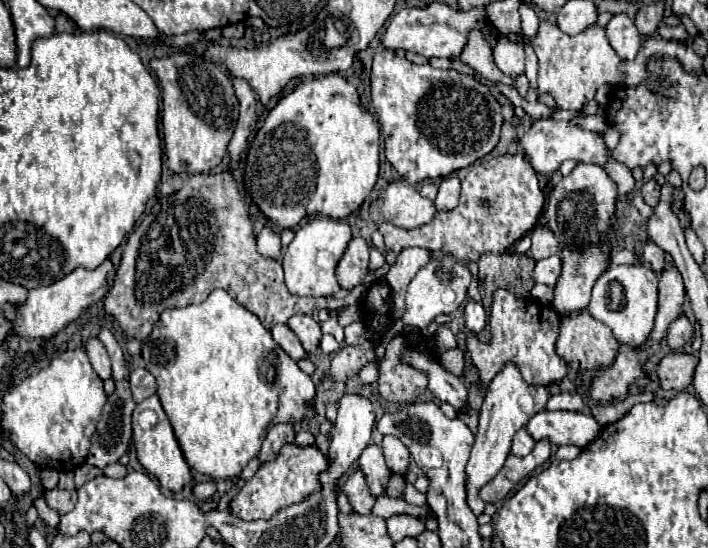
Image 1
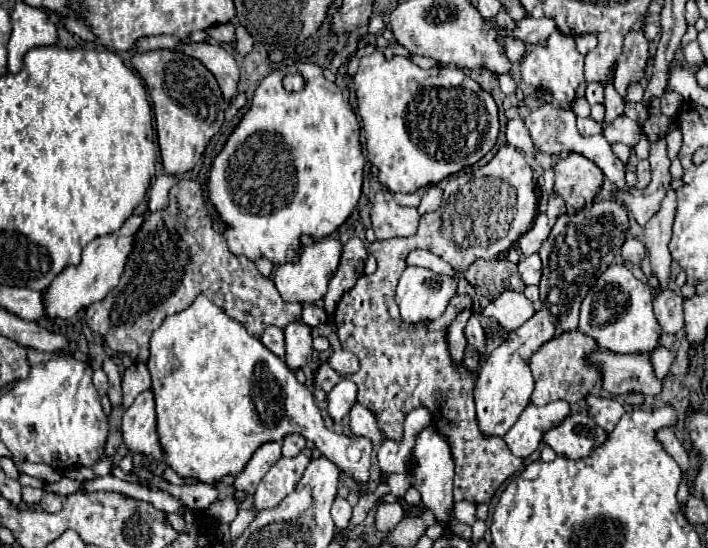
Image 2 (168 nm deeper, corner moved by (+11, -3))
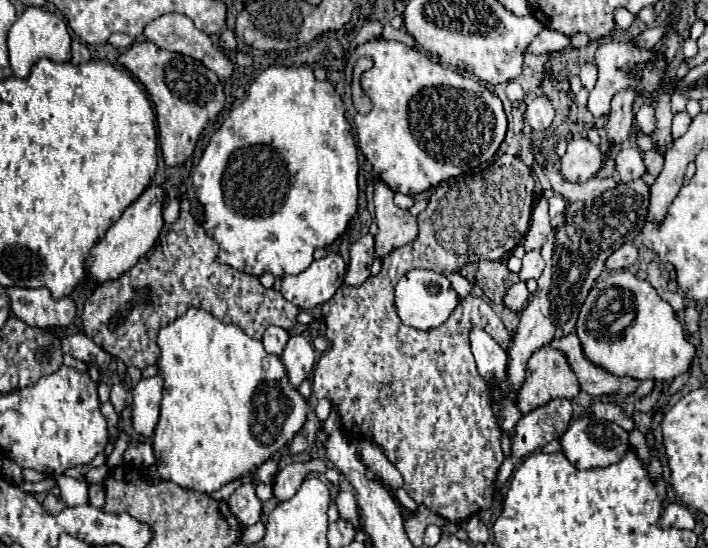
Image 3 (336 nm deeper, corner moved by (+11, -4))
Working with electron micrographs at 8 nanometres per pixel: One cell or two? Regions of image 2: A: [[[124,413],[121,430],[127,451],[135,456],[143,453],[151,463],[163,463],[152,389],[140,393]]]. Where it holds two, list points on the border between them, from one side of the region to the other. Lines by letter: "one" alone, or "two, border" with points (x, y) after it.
A: one

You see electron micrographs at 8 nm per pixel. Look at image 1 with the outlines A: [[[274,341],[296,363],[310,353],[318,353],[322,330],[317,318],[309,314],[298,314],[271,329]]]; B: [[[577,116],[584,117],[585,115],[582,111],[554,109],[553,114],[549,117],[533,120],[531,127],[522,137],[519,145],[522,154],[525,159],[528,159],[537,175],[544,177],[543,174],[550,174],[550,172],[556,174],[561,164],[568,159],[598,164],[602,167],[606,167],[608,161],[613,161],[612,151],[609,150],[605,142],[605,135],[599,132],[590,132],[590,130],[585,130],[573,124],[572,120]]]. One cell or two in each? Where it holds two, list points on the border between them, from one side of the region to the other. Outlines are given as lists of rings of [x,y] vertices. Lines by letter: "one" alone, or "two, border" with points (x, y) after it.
A: two, border (287, 323), (287, 326), (297, 337), (307, 354)
B: one

